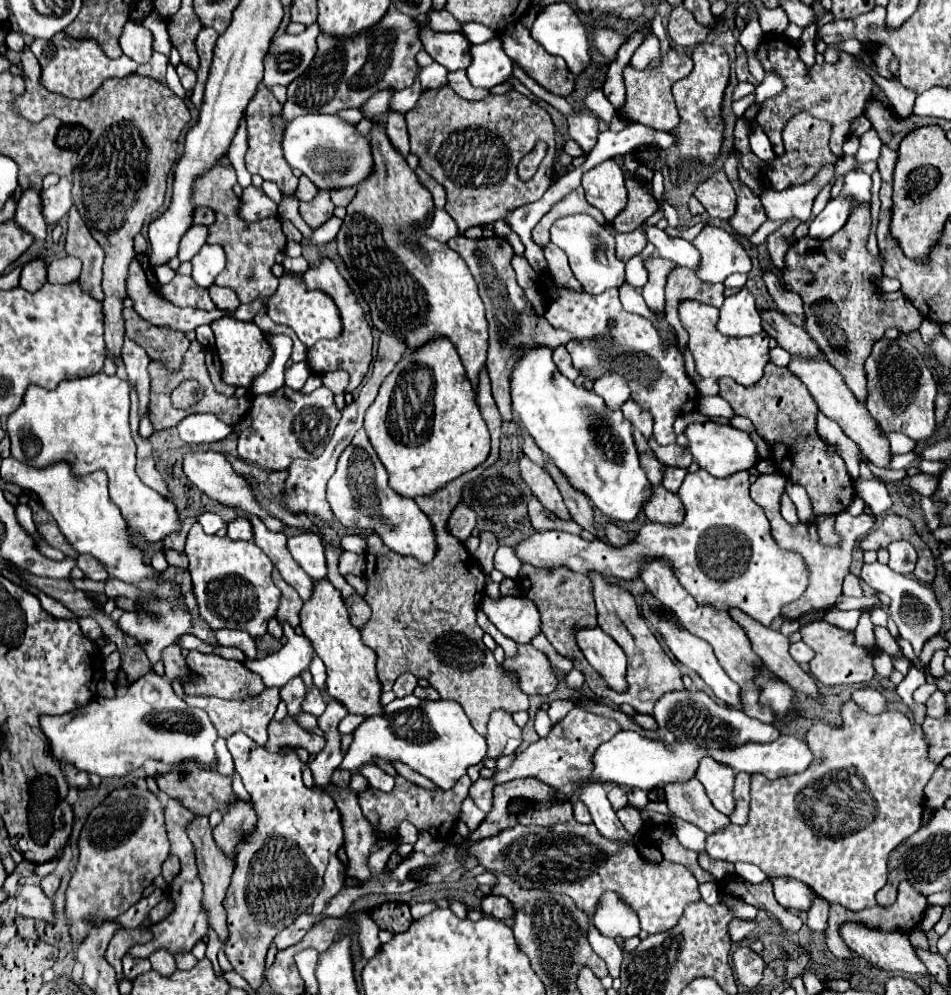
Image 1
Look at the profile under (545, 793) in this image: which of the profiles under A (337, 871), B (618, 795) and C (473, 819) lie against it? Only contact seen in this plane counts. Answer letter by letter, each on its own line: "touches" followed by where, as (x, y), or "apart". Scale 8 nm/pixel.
A: apart
B: apart
C: touches (479, 823)

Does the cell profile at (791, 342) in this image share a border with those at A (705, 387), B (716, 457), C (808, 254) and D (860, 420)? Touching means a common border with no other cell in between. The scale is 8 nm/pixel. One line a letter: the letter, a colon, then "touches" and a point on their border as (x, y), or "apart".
A: apart
B: apart
C: touches (814, 341)
D: touches (807, 357)

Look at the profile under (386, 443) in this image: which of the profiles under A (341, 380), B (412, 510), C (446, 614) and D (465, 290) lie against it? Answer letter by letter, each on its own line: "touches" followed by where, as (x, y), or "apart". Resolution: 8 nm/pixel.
A: apart
B: touches (384, 467)
C: touches (478, 464)
D: touches (457, 354)

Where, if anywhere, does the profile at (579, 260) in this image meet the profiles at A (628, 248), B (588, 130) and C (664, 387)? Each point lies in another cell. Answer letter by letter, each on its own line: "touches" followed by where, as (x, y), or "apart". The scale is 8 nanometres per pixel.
A: touches (615, 248)
B: apart
C: touches (600, 292)

